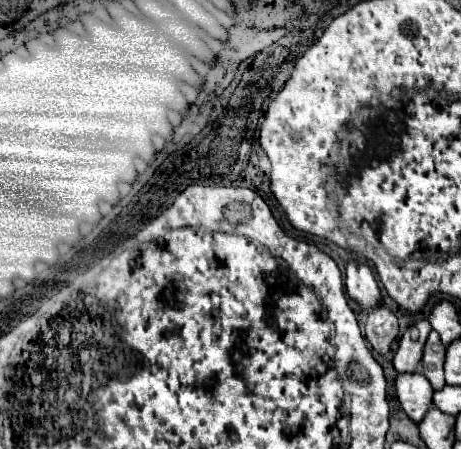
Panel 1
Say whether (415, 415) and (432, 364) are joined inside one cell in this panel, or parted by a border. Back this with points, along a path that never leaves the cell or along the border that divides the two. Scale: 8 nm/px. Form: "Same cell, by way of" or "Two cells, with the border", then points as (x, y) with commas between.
Two cells, with the border (420, 370), (427, 377), (427, 380), (431, 382), (433, 388), (436, 391)

